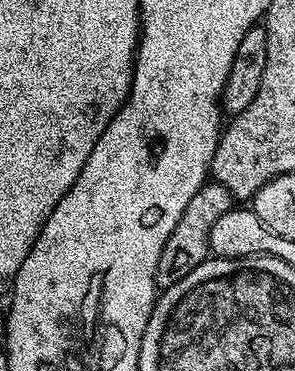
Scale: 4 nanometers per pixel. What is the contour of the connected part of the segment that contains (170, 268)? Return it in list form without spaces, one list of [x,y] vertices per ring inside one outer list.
[[[208,181],[201,189],[197,189],[197,193],[193,193],[193,198],[190,199],[189,205],[185,205],[185,213],[181,213],[169,241],[165,241],[165,249],[161,249],[161,261],[157,261],[155,272],[156,288],[166,289],[177,285],[181,277],[193,273],[197,265],[207,260],[211,250],[209,233],[213,229],[213,224],[217,217],[225,217],[225,213],[232,210],[232,207],[231,195],[217,182]]]

